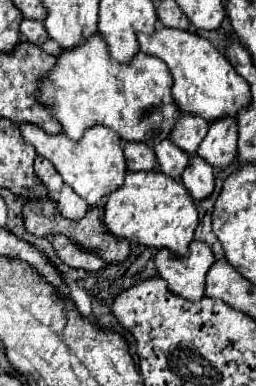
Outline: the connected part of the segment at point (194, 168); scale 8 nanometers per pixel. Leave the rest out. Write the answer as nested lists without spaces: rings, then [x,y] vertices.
[[[193,154],[185,172],[183,172],[183,184],[191,192],[195,200],[203,200],[213,192],[213,168],[199,156]]]

